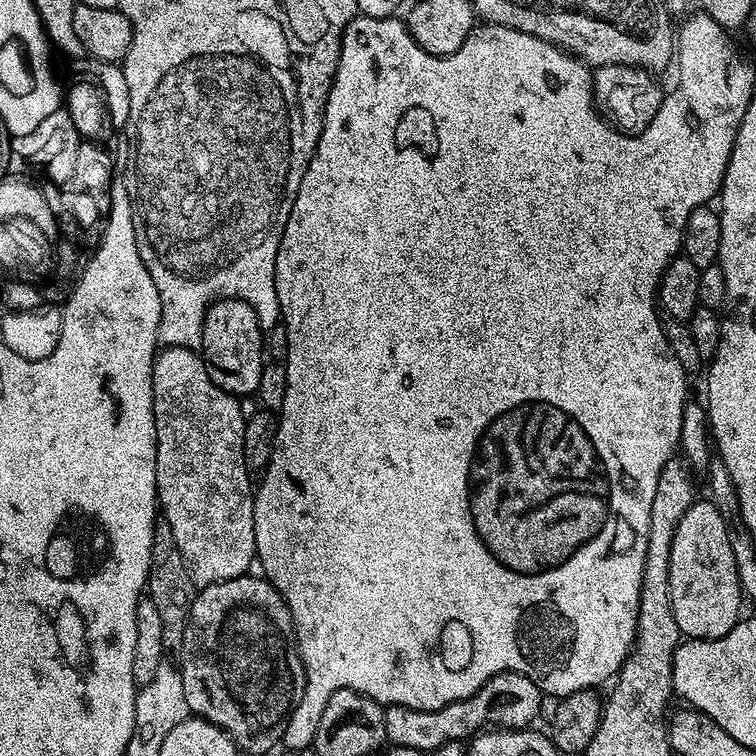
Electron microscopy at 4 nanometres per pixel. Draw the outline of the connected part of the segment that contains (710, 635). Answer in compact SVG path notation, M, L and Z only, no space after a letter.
M697 499L696 503L690 506L690 510L686 510L686 514L682 514L682 522L678 522L678 530L674 534L674 546L670 550L670 578L668 581L670 582L670 602L674 610L674 622L678 622L681 637L687 638L689 641L714 640L717 636L726 635L742 619L742 612L740 612L740 600L742 604L740 579L738 578L738 566L734 562L734 550L730 546L730 538L728 537L728 521L722 518L722 514L712 505L711 499Z

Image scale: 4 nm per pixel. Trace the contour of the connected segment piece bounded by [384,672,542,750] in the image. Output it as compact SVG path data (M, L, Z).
M499 672L491 676L470 698L450 702L438 710L414 710L398 704L384 708L384 734L397 747L410 746L414 750L434 750L455 740L471 741L472 737L489 726L500 730L524 730L540 712L542 693L530 678L517 672Z

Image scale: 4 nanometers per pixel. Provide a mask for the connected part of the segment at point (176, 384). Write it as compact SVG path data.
M161 347L152 362L152 397L154 398L154 422L156 423L156 498L163 523L170 526L174 534L174 542L178 542L178 550L186 562L192 581L197 586L226 582L230 578L238 578L249 571L248 568L256 560L256 543L254 542L254 480L251 480L250 469L244 457L244 422L246 412L240 409L241 401L226 390L222 390L210 378L208 365L203 355L190 348Z

